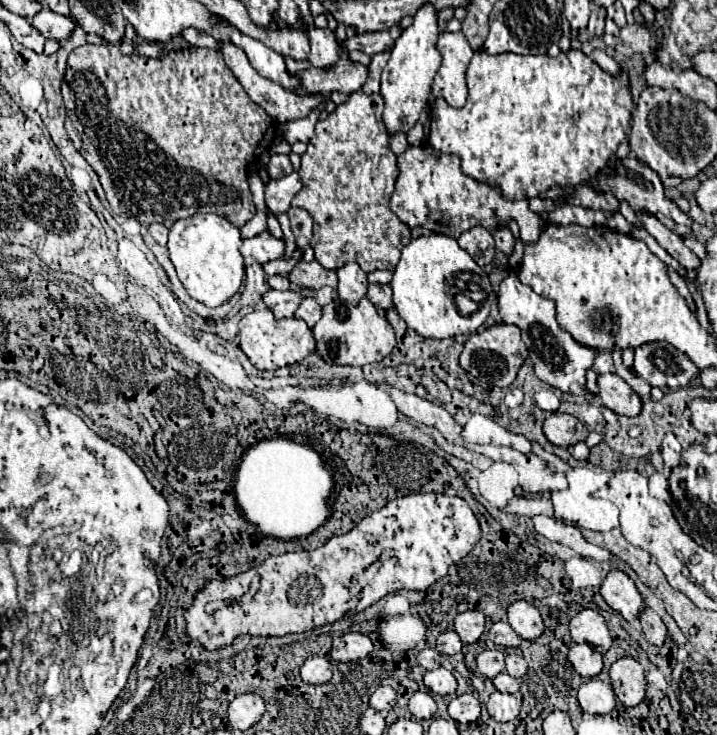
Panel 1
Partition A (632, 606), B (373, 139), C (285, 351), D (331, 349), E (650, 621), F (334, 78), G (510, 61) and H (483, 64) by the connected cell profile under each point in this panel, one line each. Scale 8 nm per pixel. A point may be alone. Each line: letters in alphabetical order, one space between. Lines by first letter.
A
B
C
D
E
F
G H

